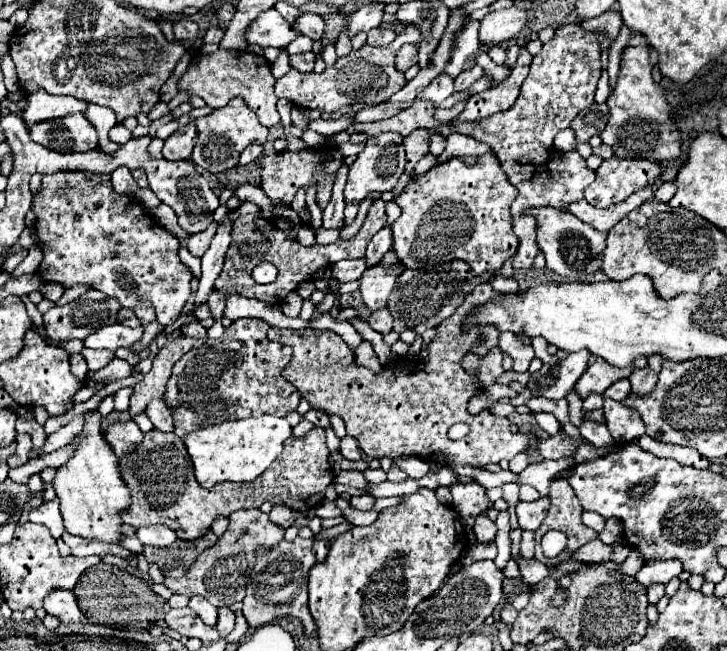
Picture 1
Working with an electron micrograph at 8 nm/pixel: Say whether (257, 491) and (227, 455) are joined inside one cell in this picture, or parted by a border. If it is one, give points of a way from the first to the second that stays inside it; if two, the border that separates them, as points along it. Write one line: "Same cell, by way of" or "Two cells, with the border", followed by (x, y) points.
Two cells, with the border (204, 489), (211, 490), (215, 485), (224, 482), (242, 483), (256, 481), (257, 477), (260, 477), (279, 456)

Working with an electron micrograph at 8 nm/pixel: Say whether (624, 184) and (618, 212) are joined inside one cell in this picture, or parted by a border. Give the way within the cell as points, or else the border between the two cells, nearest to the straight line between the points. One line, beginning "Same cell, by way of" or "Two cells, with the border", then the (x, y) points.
Two cells, with the border (584, 198), (593, 207), (598, 207), (599, 209), (612, 208), (613, 205), (628, 199), (633, 193), (655, 185), (661, 179), (664, 170)

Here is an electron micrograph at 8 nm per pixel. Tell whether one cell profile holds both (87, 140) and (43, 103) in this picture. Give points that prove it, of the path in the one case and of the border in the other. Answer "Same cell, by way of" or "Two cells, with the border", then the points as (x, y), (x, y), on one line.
Two cells, with the border (30, 130), (35, 125), (37, 125), (37, 123), (42, 123), (43, 121), (50, 121), (53, 119), (66, 117), (67, 115), (83, 113)

